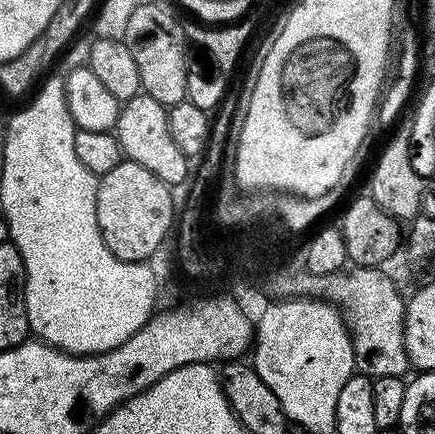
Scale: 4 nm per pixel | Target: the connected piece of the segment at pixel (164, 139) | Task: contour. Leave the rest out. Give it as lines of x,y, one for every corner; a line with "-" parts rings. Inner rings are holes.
139,94
131,97
121,108
115,134
121,146
122,156
135,165
143,165
150,173
155,173
159,181
163,181
169,188
188,180
191,172
187,167
188,155
175,145
175,137
171,137
169,128
169,113
167,108
159,105
155,97

